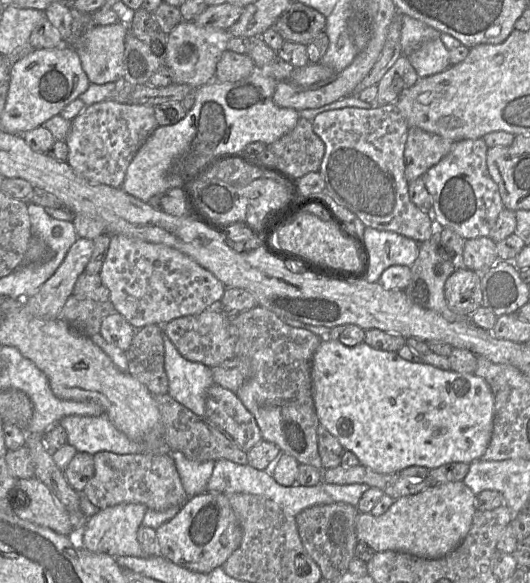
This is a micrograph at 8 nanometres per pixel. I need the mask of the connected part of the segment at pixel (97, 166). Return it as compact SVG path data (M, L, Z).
M114 100L94 103L71 121L70 131L65 139L68 146L66 162L77 175L92 184L121 188L132 159L159 126L154 106L119 103Z

